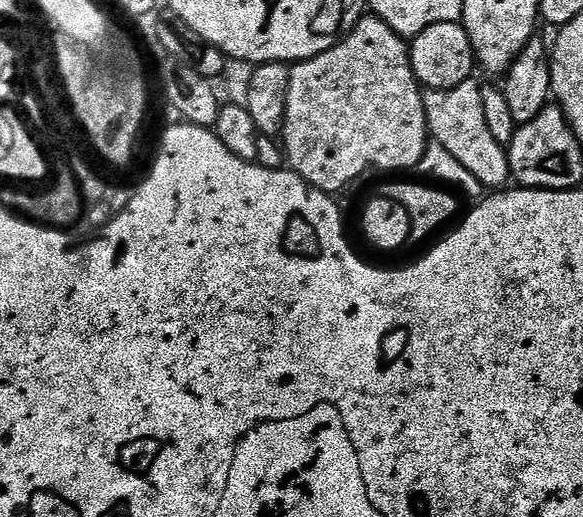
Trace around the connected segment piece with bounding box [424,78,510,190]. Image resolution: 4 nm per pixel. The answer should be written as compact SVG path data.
M476 78L467 80L450 90L425 91L424 109L426 110L426 122L428 123L431 139L435 143L446 146L446 150L450 150L450 154L454 154L454 158L458 158L458 162L462 162L462 166L466 166L466 170L470 170L470 174L474 174L474 178L478 178L478 182L482 182L485 189L500 190L507 185L504 183L509 183L510 180L508 154L505 147L494 140L493 135L490 134L489 127L486 126L481 94L482 84L478 80Z

